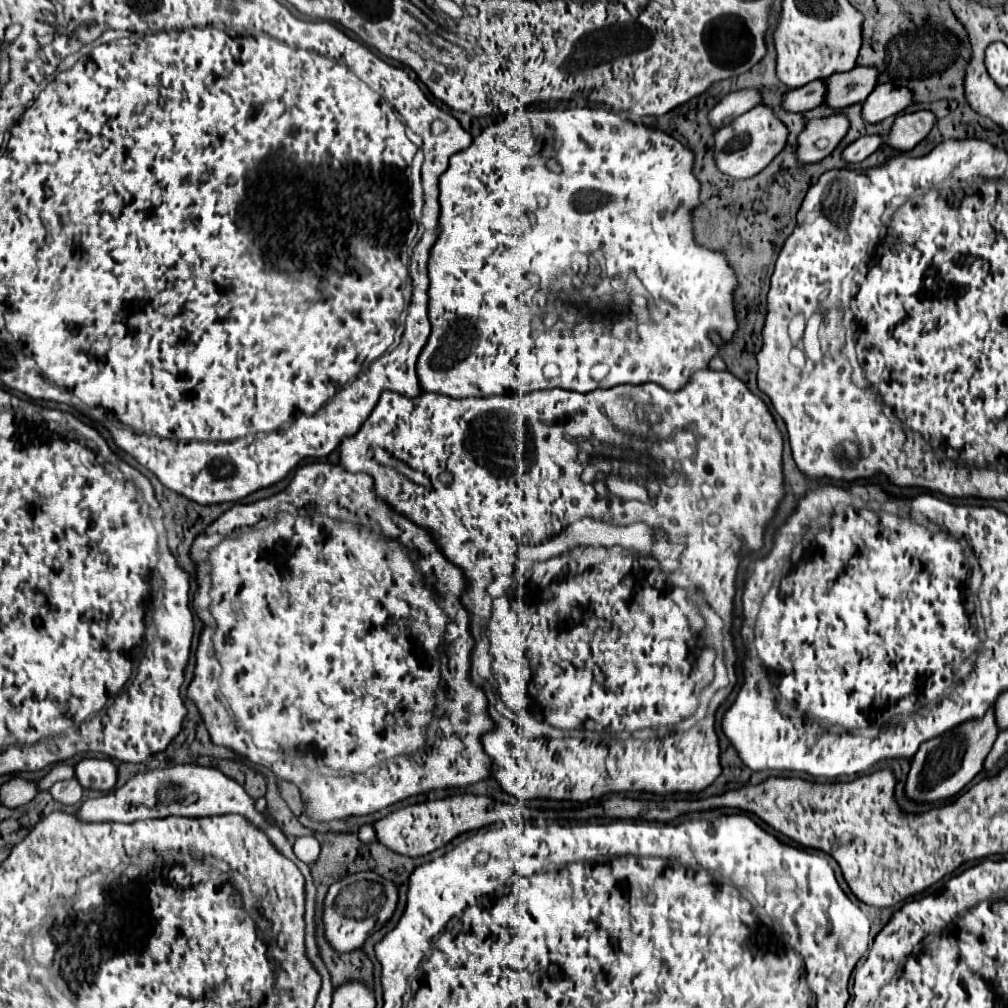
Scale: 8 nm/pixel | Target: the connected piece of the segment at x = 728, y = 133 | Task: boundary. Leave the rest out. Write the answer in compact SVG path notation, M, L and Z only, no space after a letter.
M759 104L715 132L713 158L723 174L735 180L745 180L759 174L783 150L785 140L787 140L787 128L773 116L771 108Z

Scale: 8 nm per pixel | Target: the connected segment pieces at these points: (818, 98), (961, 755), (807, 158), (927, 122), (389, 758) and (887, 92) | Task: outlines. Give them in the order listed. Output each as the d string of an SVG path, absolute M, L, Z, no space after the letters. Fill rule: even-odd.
M815 80L815 82L801 86L801 88L785 92L781 104L787 112L803 114L815 106L821 106L823 98L825 98L825 84L821 80Z
M989 710L981 720L965 722L959 728L945 732L945 736L927 740L927 744L921 744L919 752L911 758L911 770L905 782L905 796L921 804L947 800L955 796L983 770L985 756L989 754L995 738L997 738L995 716L993 716L993 710Z
M831 116L821 120L809 120L805 130L797 136L795 160L801 164L813 164L833 152L849 128L845 116Z
M929 110L901 114L893 122L891 132L883 138L883 144L897 152L909 152L929 134L933 124L935 124L935 116Z
M325 462L305 464L299 467L297 474L293 480L291 480L291 484L289 484L283 492L279 492L279 494L275 494L275 496L271 496L271 498L259 500L259 502L255 502L255 504L235 504L231 510L227 510L219 520L215 520L211 526L208 526L202 534L195 538L191 547L191 558L193 558L195 564L195 573L197 571L197 574L195 574L195 581L198 584L198 590L193 600L195 600L197 616L203 620L203 630L201 630L199 646L197 646L197 652L195 652L197 662L195 662L195 670L193 670L193 682L191 682L189 688L187 688L187 696L189 696L189 698L195 702L195 706L199 708L199 714L201 714L203 722L207 722L207 732L209 732L213 744L225 746L225 748L229 748L229 750L233 750L233 752L245 756L249 762L255 762L255 764L259 764L259 766L269 768L277 778L287 780L287 782L291 782L291 784L295 784L295 786L299 788L307 818L311 818L313 822L331 822L331 820L343 820L343 818L347 818L347 816L373 814L373 812L379 812L379 810L383 810L383 808L387 808L387 806L391 806L391 804L395 804L395 802L401 802L401 800L405 800L405 798L409 798L409 796L419 796L419 794L425 794L425 792L429 792L429 790L441 790L441 788L465 788L491 776L492 760L487 755L487 752L483 752L483 736L485 736L487 732L491 732L491 728L495 728L495 722L491 720L491 716L489 716L489 712L487 712L489 702L487 702L487 696L485 696L483 688L477 686L477 684L471 680L471 652L473 652L475 640L473 640L473 636L471 636L471 632L469 632L471 616L469 616L467 608L465 608L463 602L461 602L461 594L463 594L463 590L467 590L467 578L463 576L463 570L461 570L461 568L455 568L455 564L451 564L451 562L445 558L445 554L441 552L441 548L437 546L437 540L433 538L433 534L431 534L429 530L417 526L417 524L411 522L407 516L395 512L385 500L381 500L381 498L375 494L373 478L371 478L369 474L363 474L363 472L361 472L361 474L347 472L340 464L333 465ZM279 502L287 502L287 504L289 504L291 508L295 508L295 510L301 510L307 502L315 502L315 504L321 506L321 508L311 510L307 516L293 516L293 514L289 514L289 512L277 512L277 514L271 514L271 516L275 516L275 518L271 518L271 516L269 516L269 510L271 510L273 506L277 506ZM341 518L349 518L349 522L377 522L377 528L379 528L379 532L381 532L383 536L381 536L381 534L375 534L375 532L371 532L371 530L367 530L367 528L359 530L359 528L355 528L353 524L345 522L345 520L341 520ZM417 566L423 570L423 574L429 572L433 588L427 584L425 576L421 574L421 570L419 570ZM439 648L441 648L441 650L445 652L445 656L449 658L447 664L449 664L449 670L451 670L451 678L449 678L449 682L447 682L447 690L441 690L441 694L439 694L441 674L437 674L435 670L431 670L431 660L439 656Z
M877 84L861 108L861 116L869 124L877 124L889 116L897 116L911 104L911 92L893 84Z

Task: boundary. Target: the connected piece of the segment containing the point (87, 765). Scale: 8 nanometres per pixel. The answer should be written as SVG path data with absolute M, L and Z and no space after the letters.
M83 758L75 766L75 778L83 788L107 792L117 782L117 768L107 758Z

